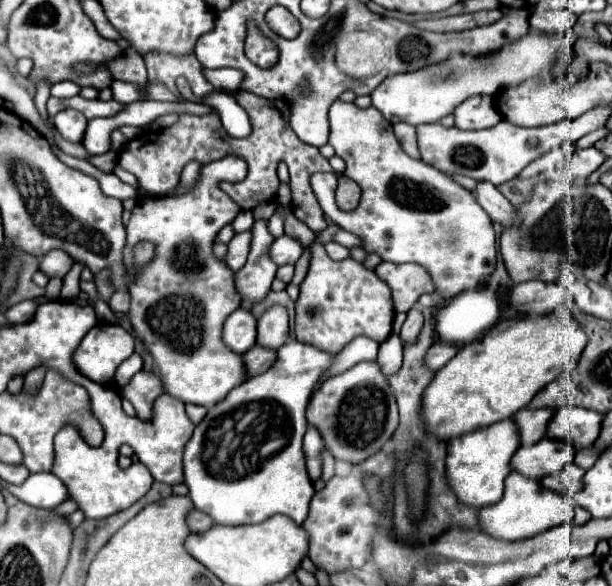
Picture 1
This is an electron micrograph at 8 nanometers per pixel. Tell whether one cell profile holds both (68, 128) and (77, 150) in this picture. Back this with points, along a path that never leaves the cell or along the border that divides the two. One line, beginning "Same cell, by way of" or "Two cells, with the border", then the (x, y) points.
Two cells, with the border (54, 129), (57, 129), (57, 132), (65, 140), (68, 140), (72, 143), (82, 143)

